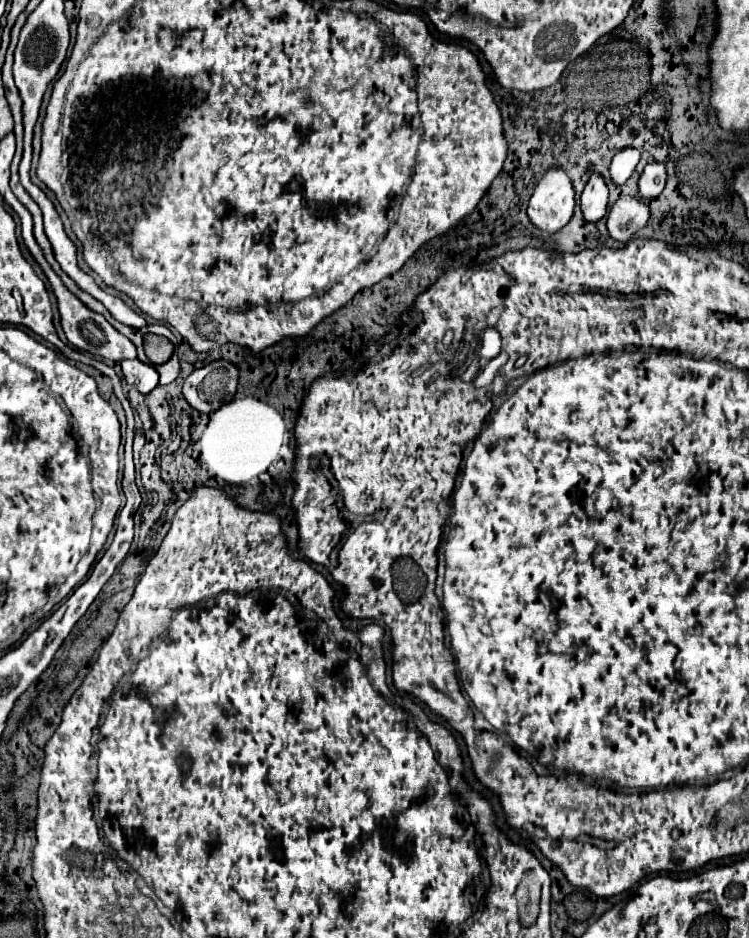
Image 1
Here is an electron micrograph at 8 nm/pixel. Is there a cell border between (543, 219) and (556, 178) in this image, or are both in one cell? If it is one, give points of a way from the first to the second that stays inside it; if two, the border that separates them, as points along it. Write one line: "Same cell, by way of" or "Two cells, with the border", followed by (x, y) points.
Same cell, by way of (542, 203)

